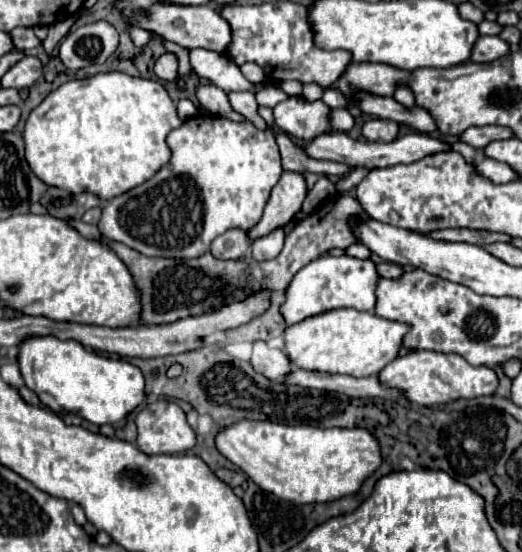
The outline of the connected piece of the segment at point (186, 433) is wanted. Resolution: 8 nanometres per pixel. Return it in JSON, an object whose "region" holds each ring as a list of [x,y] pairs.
{"region":[[[158,399],[136,415],[138,449],[148,455],[184,453],[196,445],[196,433],[178,403]]]}

